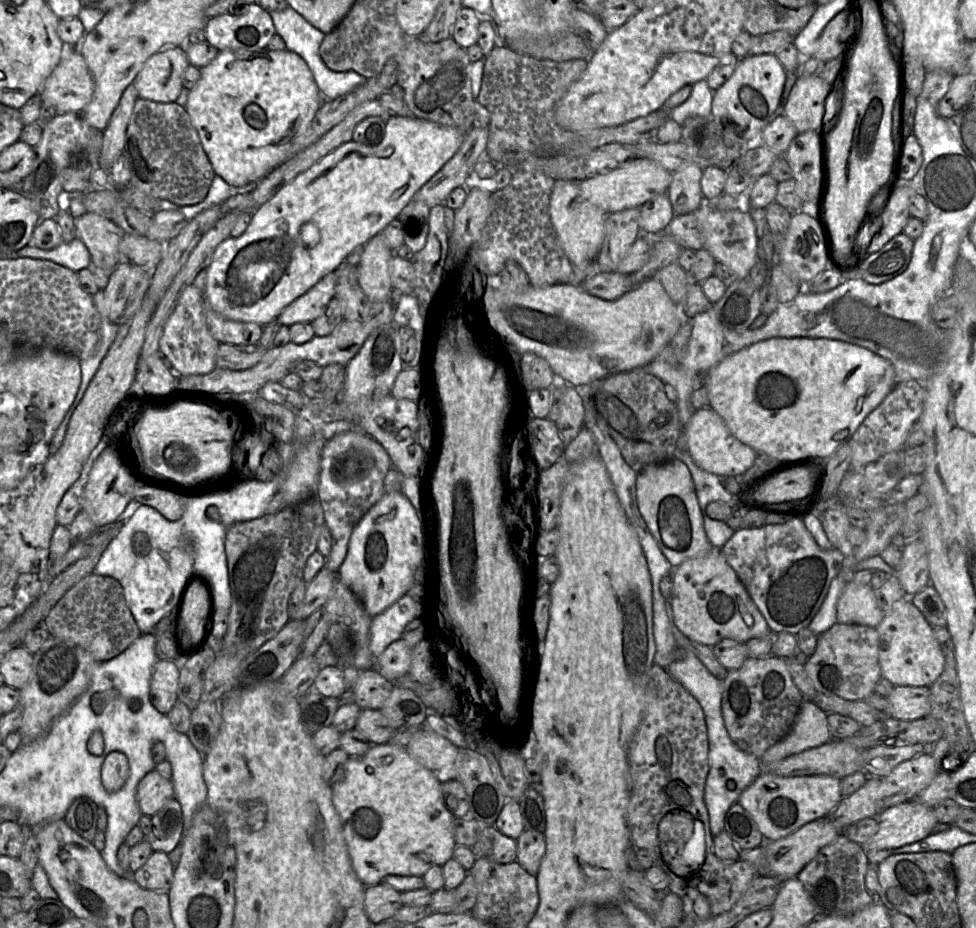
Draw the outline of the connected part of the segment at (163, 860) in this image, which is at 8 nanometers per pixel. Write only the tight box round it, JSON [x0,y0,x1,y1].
[132,851,174,893]

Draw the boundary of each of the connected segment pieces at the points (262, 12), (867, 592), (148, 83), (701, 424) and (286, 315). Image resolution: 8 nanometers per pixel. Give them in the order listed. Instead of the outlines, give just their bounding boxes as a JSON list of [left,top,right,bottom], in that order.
[[204,3,276,50],[837,582,885,628],[132,46,189,102],[683,407,757,477],[277,272,336,327]]

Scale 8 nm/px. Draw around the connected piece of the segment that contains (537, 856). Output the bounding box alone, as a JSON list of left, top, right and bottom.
[516,830,546,876]

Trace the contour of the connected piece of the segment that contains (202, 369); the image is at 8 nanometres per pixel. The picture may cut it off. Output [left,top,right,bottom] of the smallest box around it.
[159,284,220,376]

